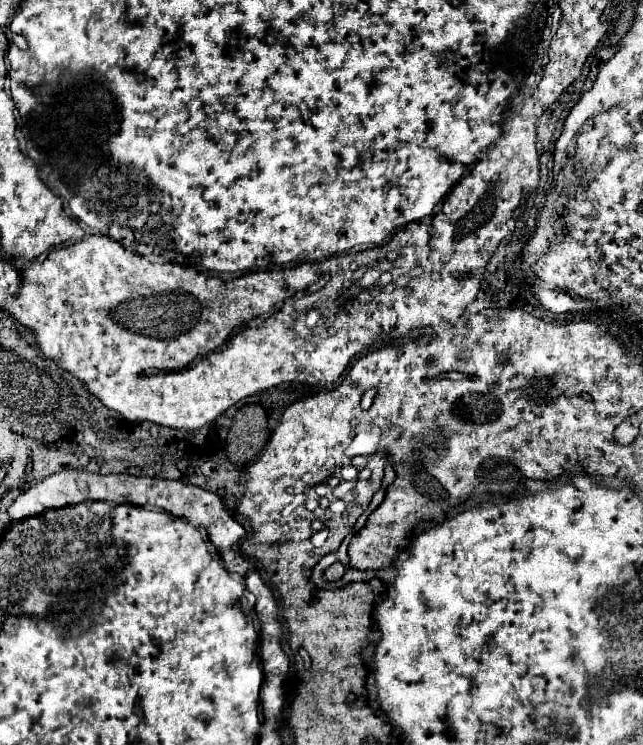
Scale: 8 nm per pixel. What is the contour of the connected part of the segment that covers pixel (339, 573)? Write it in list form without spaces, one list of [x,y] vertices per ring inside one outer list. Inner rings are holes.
[[[336,562],[336,564],[332,564],[332,566],[328,566],[324,570],[324,580],[326,582],[338,582],[344,576],[344,572],[346,572],[346,566],[340,564],[340,562]]]

